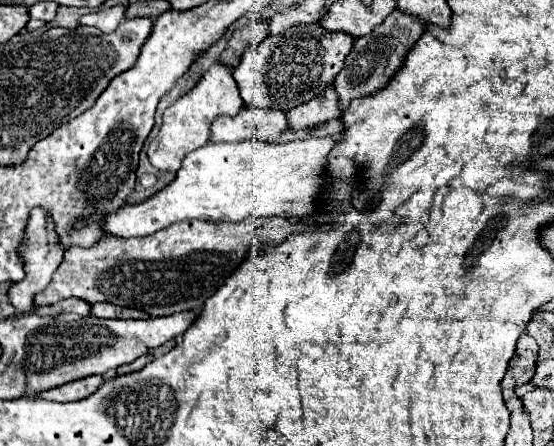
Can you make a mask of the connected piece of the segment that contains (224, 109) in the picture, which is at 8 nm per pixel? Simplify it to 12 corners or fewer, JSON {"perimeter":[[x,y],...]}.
{"perimeter":[[215,61],[163,113],[149,145],[159,171],[177,171],[209,141],[221,113],[243,107],[233,69]]}

